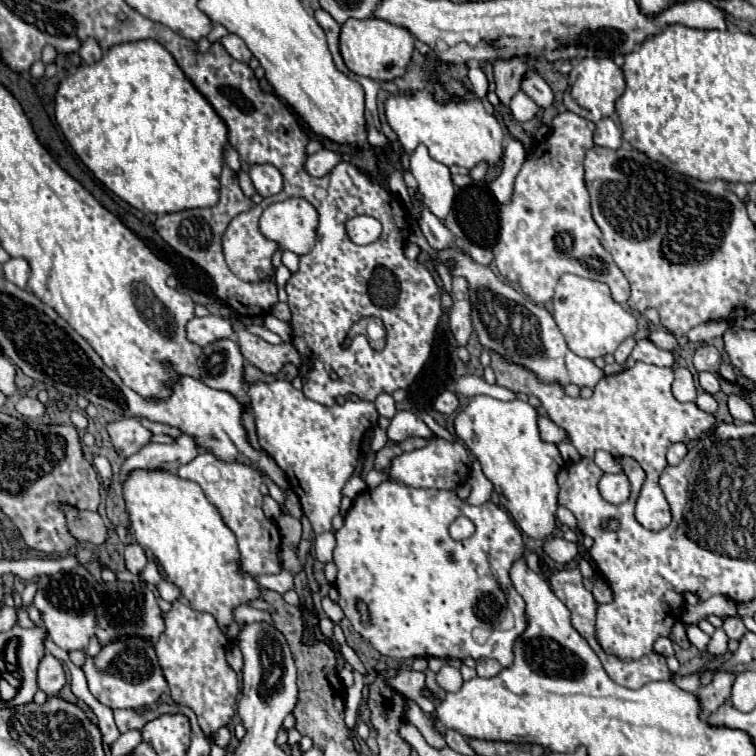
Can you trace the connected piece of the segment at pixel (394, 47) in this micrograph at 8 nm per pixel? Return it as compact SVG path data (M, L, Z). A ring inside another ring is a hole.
M380 18L366 20L346 20L340 30L340 54L344 64L356 76L366 76L372 80L394 80L402 76L410 64L410 56L414 50L414 38L408 30L394 26Z

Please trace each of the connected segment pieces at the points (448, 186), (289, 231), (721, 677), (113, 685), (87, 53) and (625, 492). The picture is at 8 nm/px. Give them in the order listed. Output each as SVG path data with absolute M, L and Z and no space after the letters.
M420 144L412 152L410 170L418 182L418 190L422 192L426 206L432 210L432 214L444 220L452 208L456 194L456 186L452 184L450 170L444 164L432 160L424 144Z
M288 198L264 210L260 228L266 238L276 240L279 246L272 258L275 269L281 266L282 250L292 250L298 256L312 250L316 224L318 212L304 198Z
M718 672L708 686L702 686L698 690L696 696L702 702L702 714L700 714L700 718L710 716L722 704L726 704L726 700L730 700L730 696L732 696L732 680L734 678L736 678L736 674L732 674L732 672Z
M140 636L116 638L110 644L102 646L98 656L86 654L86 662L82 664L82 670L88 678L88 688L92 696L112 710L116 708L142 710L146 706L152 706L160 698L160 694L168 690L154 644Z
M96 38L84 40L84 44L80 46L78 52L80 52L80 56L82 56L82 60L84 60L86 64L92 64L92 62L96 62L96 60L102 58L102 48L100 48L100 44L98 44Z
M605 473L598 483L600 496L606 501L618 505L630 496L629 481L624 474Z

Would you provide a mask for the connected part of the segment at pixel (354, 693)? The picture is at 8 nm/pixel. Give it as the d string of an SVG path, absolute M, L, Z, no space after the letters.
M352 670L354 674L354 684L352 688L348 688L346 692L346 728L348 734L352 734L354 726L356 726L356 718L358 718L358 706L362 700L362 688L364 688L364 676L358 670Z

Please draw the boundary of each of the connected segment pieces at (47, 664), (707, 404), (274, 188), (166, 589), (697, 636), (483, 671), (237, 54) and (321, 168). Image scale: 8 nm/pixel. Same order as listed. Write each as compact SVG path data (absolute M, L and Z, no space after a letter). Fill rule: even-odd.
M44 654L38 666L38 688L46 692L46 696L56 696L66 684L66 676L62 664L52 654Z
M702 392L702 394L698 394L698 398L696 398L696 404L698 404L698 408L702 408L704 412L716 412L718 410L718 402L714 400L714 396L712 394L708 394L708 392Z
M254 164L254 166L250 166L250 178L254 182L256 192L262 198L274 196L274 194L278 194L282 190L282 174L270 164Z
M162 580L156 588L158 588L160 596L162 596L164 600L168 600L168 602L174 602L174 600L180 600L180 598L182 598L182 596L180 596L180 588L176 588L176 584L172 584L172 582L168 582L168 580Z
M688 624L688 626L686 626L686 634L688 634L688 640L690 640L700 652L706 650L706 644L708 644L710 636L708 636L706 632L702 632L702 630L698 628L698 624Z
M480 660L476 664L476 672L480 678L492 678L502 670L502 666L496 660Z
M228 34L228 36L220 38L218 42L224 44L226 52L228 52L234 60L240 60L240 62L246 62L246 64L252 60L252 52L248 50L248 46L246 46L236 34Z
M320 150L312 156L306 158L304 162L304 170L310 174L310 176L324 176L328 174L336 164L340 162L340 156L332 150Z

